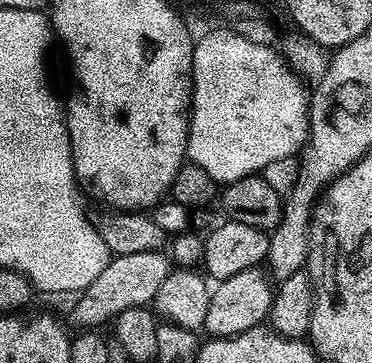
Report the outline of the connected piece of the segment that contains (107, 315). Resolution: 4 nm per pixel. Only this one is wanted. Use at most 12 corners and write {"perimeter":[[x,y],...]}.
{"perimeter":[[164,251],[115,255],[75,298],[80,331],[151,306],[174,268]]}

